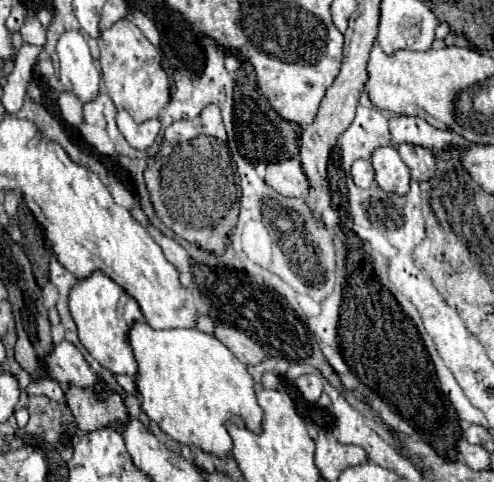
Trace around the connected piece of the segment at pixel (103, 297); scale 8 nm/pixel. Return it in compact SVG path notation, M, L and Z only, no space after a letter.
M96 270L90 278L80 280L72 288L68 304L70 304L70 314L78 326L80 342L86 346L86 350L110 372L136 376L138 362L134 360L134 352L128 342L128 332L136 322L144 320L138 302L114 280Z

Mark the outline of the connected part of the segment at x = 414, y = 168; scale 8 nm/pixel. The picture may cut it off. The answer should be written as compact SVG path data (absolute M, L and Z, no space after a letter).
M400 144L398 152L400 152L402 160L406 162L406 166L410 168L410 174L414 180L424 182L424 180L434 178L436 156L432 154L432 150L422 148L422 146L414 146L414 144Z

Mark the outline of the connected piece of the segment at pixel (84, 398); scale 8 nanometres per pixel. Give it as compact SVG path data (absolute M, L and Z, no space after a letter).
M68 386L66 400L82 432L100 430L106 426L120 428L128 420L120 394L110 388L106 388L106 400L98 400L98 396L94 396L94 392L86 392L86 388Z

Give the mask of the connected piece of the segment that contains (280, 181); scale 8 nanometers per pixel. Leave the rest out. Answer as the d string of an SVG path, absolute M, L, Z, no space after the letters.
M290 158L278 164L268 164L266 168L266 184L270 184L282 196L302 198L308 194L308 180L302 172L300 158Z

